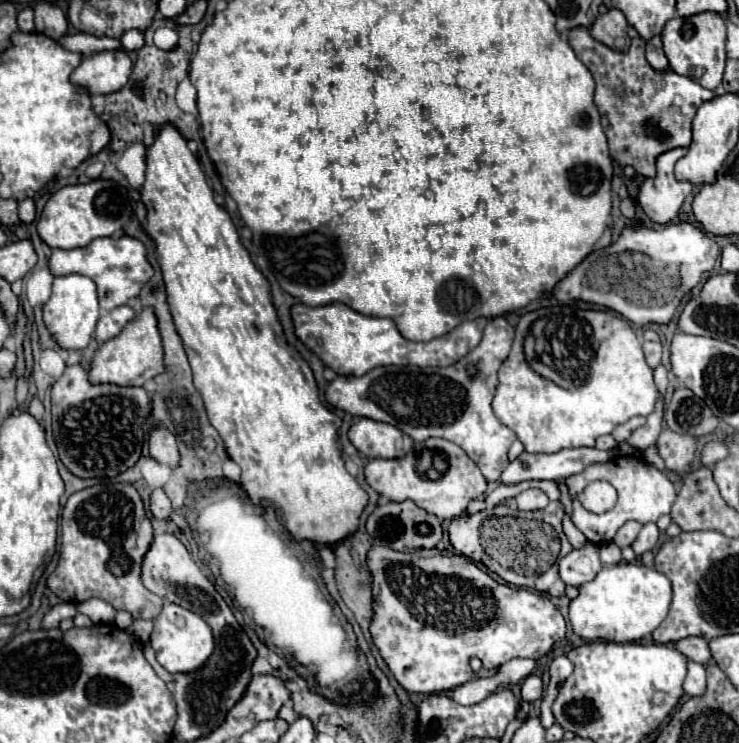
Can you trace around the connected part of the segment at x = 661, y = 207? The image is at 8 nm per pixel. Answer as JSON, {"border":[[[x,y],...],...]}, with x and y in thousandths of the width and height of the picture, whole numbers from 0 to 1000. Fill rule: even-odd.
{"border":[[[926,198],[893,206],[888,214],[890,236],[885,241],[871,241],[863,249],[863,273],[885,300],[907,300],[917,289],[926,268],[936,260],[934,246],[917,246],[912,241],[912,222],[926,206]]]}

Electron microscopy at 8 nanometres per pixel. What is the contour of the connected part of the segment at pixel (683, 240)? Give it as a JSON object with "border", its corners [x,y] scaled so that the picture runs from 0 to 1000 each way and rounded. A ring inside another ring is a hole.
{"border":[[[907,300],[896,308],[874,308],[874,306],[855,306],[844,308],[834,327],[798,341],[779,362],[774,362],[752,386],[750,400],[763,408],[769,402],[788,402],[793,408],[817,410],[823,416],[836,419],[850,432],[861,437],[877,435],[907,435],[915,427],[915,416],[920,413],[923,402],[936,394],[936,389],[950,378],[950,370],[966,362],[966,354],[974,343],[969,324],[939,306],[936,300]]]}

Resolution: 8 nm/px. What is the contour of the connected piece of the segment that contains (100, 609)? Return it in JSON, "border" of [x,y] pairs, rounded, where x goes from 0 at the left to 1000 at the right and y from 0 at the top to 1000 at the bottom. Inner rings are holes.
{"border":[[[119,806],[116,812],[106,812],[103,820],[114,828],[119,828],[130,841],[146,841],[154,836],[157,830],[157,820],[152,814],[146,814],[146,809],[135,809],[135,806]],[[116,814],[116,817],[114,817]]]}

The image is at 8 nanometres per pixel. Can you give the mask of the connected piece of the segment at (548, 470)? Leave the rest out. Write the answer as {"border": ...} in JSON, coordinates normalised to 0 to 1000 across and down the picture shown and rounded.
{"border":[[[798,602],[760,604],[755,610],[706,610],[679,634],[679,650],[698,653],[714,645],[758,647],[790,634],[801,623],[820,623],[834,615],[834,607],[812,607]]]}

